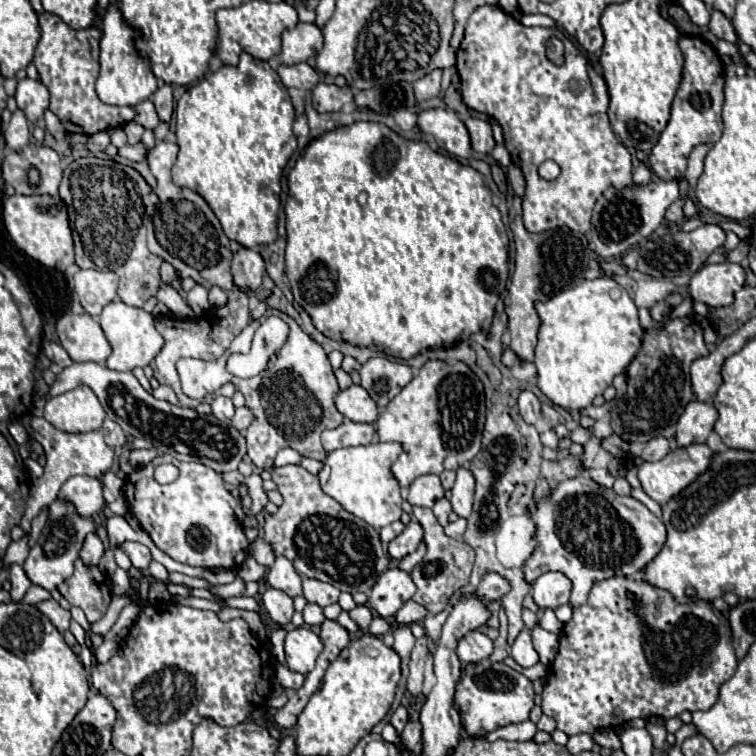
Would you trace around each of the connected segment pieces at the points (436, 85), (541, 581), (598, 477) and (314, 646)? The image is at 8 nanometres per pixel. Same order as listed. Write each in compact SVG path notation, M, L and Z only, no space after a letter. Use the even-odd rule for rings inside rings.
M434 70L434 72L430 72L428 76L424 76L424 78L420 78L420 80L416 80L416 82L412 84L414 96L416 96L418 102L420 102L420 100L434 98L434 96L440 94L440 76L442 76L442 72L440 72L440 70Z
M546 572L532 584L532 598L540 610L556 610L562 604L568 604L570 598L570 580L560 572Z
M592 468L588 474L590 474L590 478L592 478L594 482L598 482L600 486L612 488L612 484L614 484L614 476L610 474L608 468Z
M294 628L286 634L286 664L294 672L312 672L320 652L322 642L310 628Z

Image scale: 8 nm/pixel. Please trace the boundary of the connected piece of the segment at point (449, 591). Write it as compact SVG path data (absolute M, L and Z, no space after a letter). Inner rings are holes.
M414 506L412 516L422 524L424 536L426 536L426 548L428 548L428 550L426 550L426 556L424 556L424 562L422 562L422 564L428 564L428 562L440 564L438 574L436 574L436 576L430 576L430 578L422 572L422 566L420 566L420 564L412 570L412 580L414 580L416 588L418 588L416 594L412 596L412 600L418 602L418 604L422 604L430 614L438 614L438 612L442 612L442 610L448 606L450 596L452 596L458 588L462 588L462 586L468 584L468 580L470 580L470 568L472 568L472 564L474 564L474 552L472 552L472 548L470 548L468 544L462 544L462 542L458 542L458 540L454 540L454 538L448 538L430 508Z

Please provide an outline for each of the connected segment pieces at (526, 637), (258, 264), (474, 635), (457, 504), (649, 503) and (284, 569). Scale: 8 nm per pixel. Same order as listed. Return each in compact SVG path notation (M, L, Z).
M522 630L516 638L516 642L512 644L512 652L510 656L522 666L522 668L532 668L534 664L538 664L538 652L534 650L532 644L532 636L528 630Z
M240 248L232 260L232 276L234 284L242 292L252 292L260 288L264 278L264 260L256 250Z
M472 630L468 632L460 642L458 642L458 658L462 662L480 662L484 658L488 658L494 650L494 644L492 640L484 634L484 632L478 632L478 630Z
M460 468L456 472L456 482L452 486L452 510L460 516L460 518L468 518L472 514L472 500L474 500L474 476L470 470Z
M634 488L634 490L632 490L632 496L634 496L636 500L640 500L640 502L642 502L642 504L644 504L644 506L646 506L646 508L648 508L648 510L654 514L654 516L658 516L658 518L662 516L660 506L658 506L658 504L656 504L656 502L654 502L654 500L652 500L652 498L650 498L650 496L644 492L644 490Z
M280 556L274 562L274 566L266 574L266 580L272 588L286 592L290 598L296 598L302 594L302 578L296 574L292 562L286 560L284 556Z

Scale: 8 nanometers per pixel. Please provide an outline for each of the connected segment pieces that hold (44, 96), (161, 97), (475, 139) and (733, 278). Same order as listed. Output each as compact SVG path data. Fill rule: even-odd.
M20 80L18 90L16 90L16 102L18 108L26 114L28 122L36 122L38 118L44 116L44 110L48 108L48 90L44 84L36 80Z
M160 84L160 88L150 96L150 100L156 106L156 112L162 122L170 122L172 110L174 110L174 98L172 98L172 88L168 84Z
M468 116L464 120L468 132L470 132L470 144L472 144L472 150L478 152L478 154L486 154L494 148L494 138L492 138L492 128L486 120L482 118L474 118L474 116Z
M704 264L690 280L690 296L694 302L702 302L710 308L722 308L732 304L734 294L744 286L746 274L740 264Z

